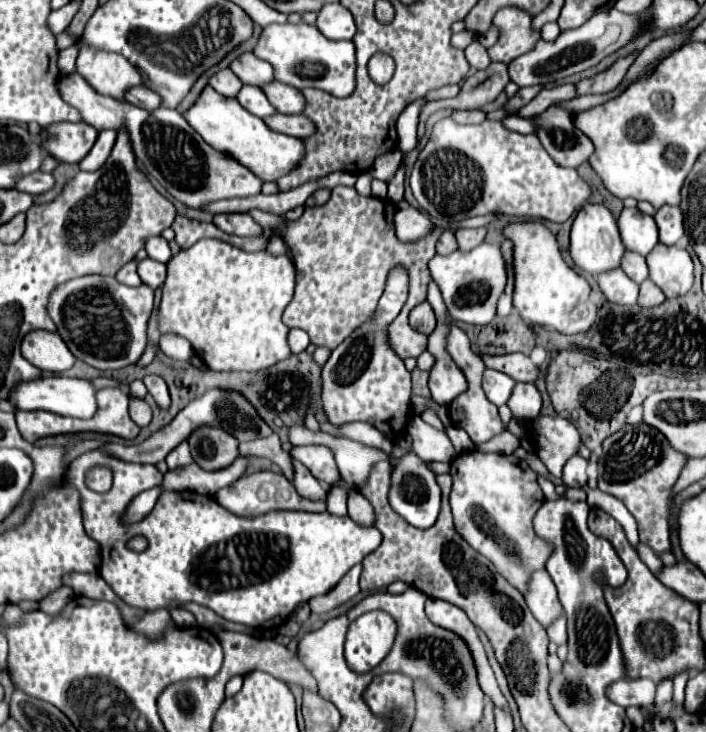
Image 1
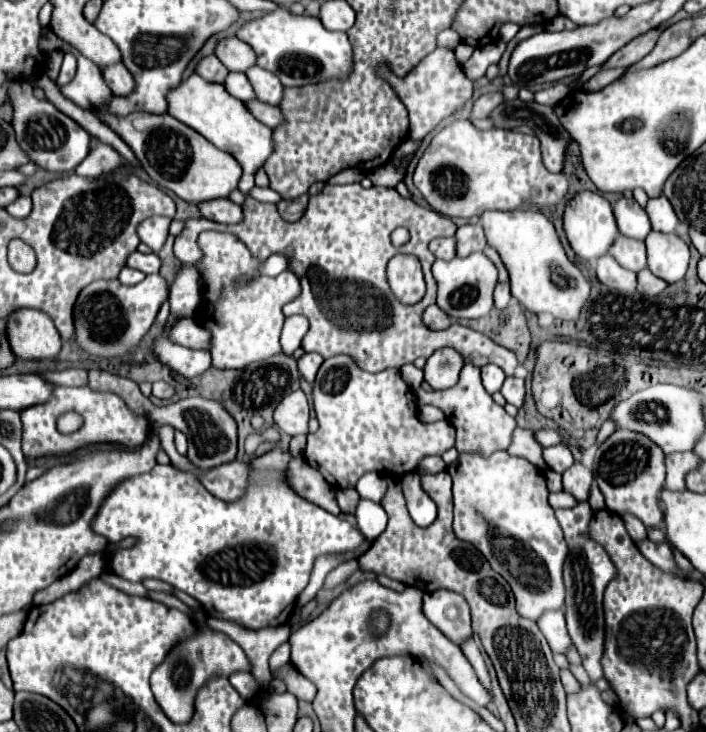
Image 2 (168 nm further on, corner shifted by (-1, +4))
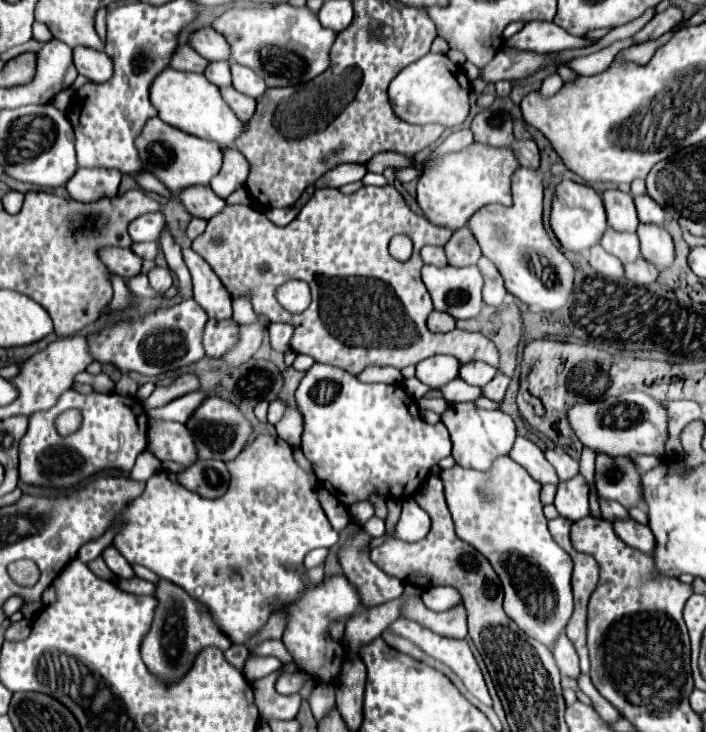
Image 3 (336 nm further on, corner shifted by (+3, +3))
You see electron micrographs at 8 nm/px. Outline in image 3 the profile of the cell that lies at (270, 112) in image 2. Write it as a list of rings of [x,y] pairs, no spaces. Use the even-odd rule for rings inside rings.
[[[224,86],[220,88],[220,94],[224,98],[224,102],[234,110],[234,114],[242,120],[242,122],[248,122],[256,110],[256,100],[246,96],[246,94],[240,94],[238,90],[234,90],[232,86]]]

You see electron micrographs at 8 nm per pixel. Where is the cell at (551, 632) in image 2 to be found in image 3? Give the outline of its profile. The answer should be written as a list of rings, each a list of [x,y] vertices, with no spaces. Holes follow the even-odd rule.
[[[562,634],[562,636],[556,640],[554,660],[556,660],[556,664],[558,664],[562,676],[568,676],[568,678],[578,680],[578,676],[580,676],[578,654],[576,654],[572,642],[568,642],[568,636],[566,636],[566,634]]]

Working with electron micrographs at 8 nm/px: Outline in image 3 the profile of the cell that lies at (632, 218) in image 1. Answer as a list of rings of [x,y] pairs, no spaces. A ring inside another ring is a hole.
[[[610,188],[602,194],[604,206],[606,206],[606,216],[608,224],[618,230],[618,232],[634,232],[640,224],[634,208],[634,200],[630,194]]]

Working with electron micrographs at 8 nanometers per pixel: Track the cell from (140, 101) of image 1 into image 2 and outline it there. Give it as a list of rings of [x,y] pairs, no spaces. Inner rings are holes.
[[[122,63],[110,65],[108,69],[102,69],[102,73],[104,73],[104,79],[108,81],[108,87],[112,89],[114,95],[128,97],[130,93],[134,93],[134,89],[136,89],[134,77],[128,73],[128,69]]]

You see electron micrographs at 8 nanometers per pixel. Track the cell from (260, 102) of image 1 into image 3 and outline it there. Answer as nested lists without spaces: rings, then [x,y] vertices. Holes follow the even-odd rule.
[[[212,62],[208,70],[204,70],[204,76],[216,84],[216,86],[230,86],[230,64],[224,62]]]

